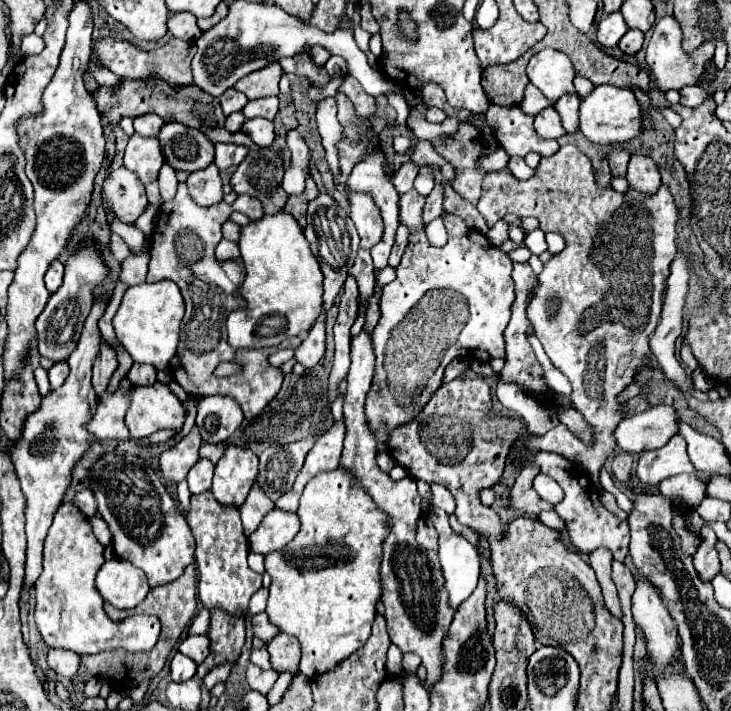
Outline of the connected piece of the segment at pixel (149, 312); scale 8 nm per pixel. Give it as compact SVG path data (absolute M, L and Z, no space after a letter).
M172 281L154 285L142 283L130 287L124 293L122 303L112 319L112 325L118 341L124 345L124 349L132 355L136 363L148 363L164 371L168 369L168 359L172 359L172 353L176 353L182 317L184 317L184 299L180 299L180 289Z

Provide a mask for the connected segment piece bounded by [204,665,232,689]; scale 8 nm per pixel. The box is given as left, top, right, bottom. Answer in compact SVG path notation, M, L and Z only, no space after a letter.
M224 665L214 667L214 669L204 677L204 685L206 685L206 689L212 689L216 683L226 681L228 675L230 675L230 669L232 669L232 667L224 667Z

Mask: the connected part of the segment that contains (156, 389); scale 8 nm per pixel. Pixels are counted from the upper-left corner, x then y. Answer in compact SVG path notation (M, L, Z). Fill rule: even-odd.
M162 383L132 387L126 427L134 439L148 437L158 429L182 429L184 407L178 397Z

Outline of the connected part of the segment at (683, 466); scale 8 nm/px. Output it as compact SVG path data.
M674 435L664 447L640 453L638 477L646 485L658 485L662 479L678 473L696 473L686 455L686 441L682 435Z

